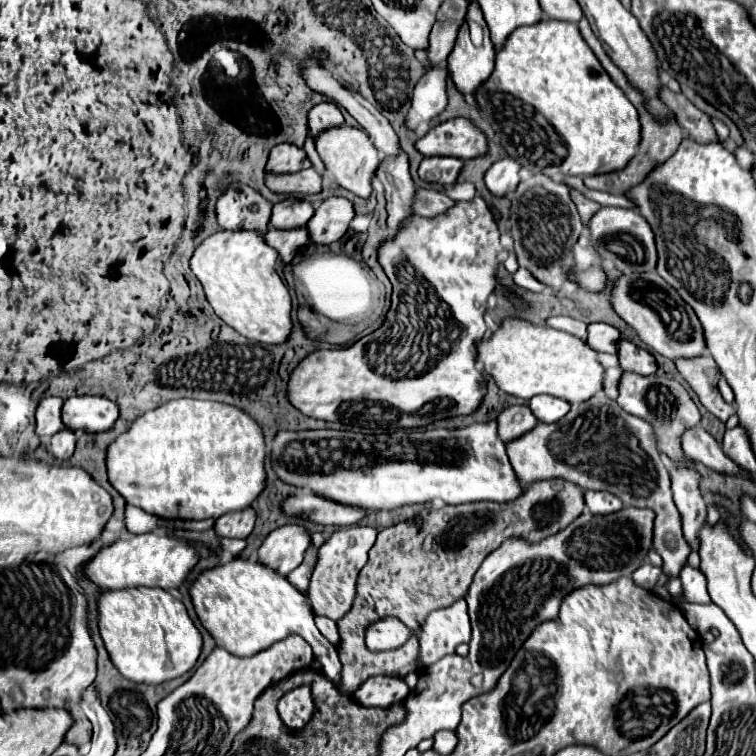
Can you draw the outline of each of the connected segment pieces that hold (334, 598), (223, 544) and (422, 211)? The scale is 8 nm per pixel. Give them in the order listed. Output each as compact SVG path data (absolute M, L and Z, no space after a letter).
M350 525L350 527L342 527L342 529L334 531L330 535L330 539L326 539L324 545L318 549L318 559L314 563L314 571L312 571L306 595L310 599L314 615L322 615L322 617L316 617L316 627L332 645L336 645L340 641L336 621L342 619L352 607L352 601L356 597L356 579L358 579L360 569L368 561L368 551L376 543L376 535L378 535L378 531L372 527Z
M220 539L220 551L224 551L226 555L236 557L244 547L246 547L246 541L242 539Z
M416 187L414 201L412 201L412 211L422 217L434 217L444 211L448 211L454 205L450 197L446 197L442 191L436 189L420 189Z

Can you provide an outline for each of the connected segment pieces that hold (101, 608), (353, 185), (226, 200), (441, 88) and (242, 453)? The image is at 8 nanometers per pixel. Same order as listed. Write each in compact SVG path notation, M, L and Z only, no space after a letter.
M132 587L132 589L116 589L116 591L102 591L98 597L98 631L104 641L104 647L114 663L114 667L134 683L146 685L160 685L164 681L182 677L188 673L202 651L202 637L200 631L194 627L192 619L186 613L186 607L180 599L174 599L164 589L148 589L148 587Z
M348 125L330 127L314 137L314 145L316 145L320 159L326 165L326 171L330 171L330 175L334 175L334 179L340 187L344 187L344 189L348 189L354 195L364 197L364 199L372 193L370 181L372 181L372 175L380 163L380 155L362 129L348 127Z
M232 183L216 201L216 219L222 229L268 229L272 203L244 183Z
M436 65L428 69L428 73L416 83L412 107L408 113L408 127L416 129L420 121L430 121L432 117L440 115L446 107L446 79L448 69L446 65Z
M176 399L176 401L170 401L154 411L148 411L144 415L140 415L138 419L134 419L134 423L120 435L116 437L108 451L106 451L106 471L108 471L108 481L110 485L124 497L124 501L128 505L134 505L134 507L140 507L144 509L146 513L150 515L156 515L156 517L162 517L162 519L218 519L222 517L224 513L230 513L230 511L242 511L246 509L264 489L264 437L262 437L262 431L260 431L260 425L248 417L242 409L234 407L234 405L226 405L226 403L216 403L216 401L196 401L196 399Z

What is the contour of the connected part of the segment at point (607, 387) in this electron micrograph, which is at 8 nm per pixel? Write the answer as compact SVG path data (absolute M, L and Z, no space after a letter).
M608 367L604 371L604 393L610 399L616 399L616 381L620 379L620 375L622 375L620 367Z

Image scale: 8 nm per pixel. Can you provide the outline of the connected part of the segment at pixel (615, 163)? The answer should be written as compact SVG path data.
M542 19L534 25L516 27L502 49L496 51L494 73L476 89L474 101L488 119L494 137L500 141L508 157L518 161L532 173L544 175L598 175L618 171L636 153L640 139L640 121L636 107L624 91L612 83L596 55L580 35L576 23Z

